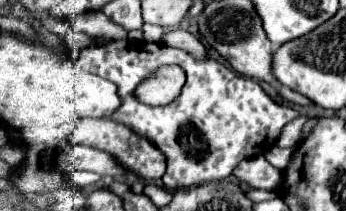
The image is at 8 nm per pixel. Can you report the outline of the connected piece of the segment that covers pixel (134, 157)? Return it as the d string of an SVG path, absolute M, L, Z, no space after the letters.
M84 118L76 122L76 128L70 136L72 146L74 144L86 144L86 146L94 146L98 150L110 152L112 156L116 156L116 160L126 166L130 172L146 178L146 180L158 180L162 178L164 170L166 170L166 162L164 162L164 154L160 154L160 150L156 150L156 146L152 146L146 138L140 138L140 134L136 134L130 126L124 126L120 122L102 118Z

